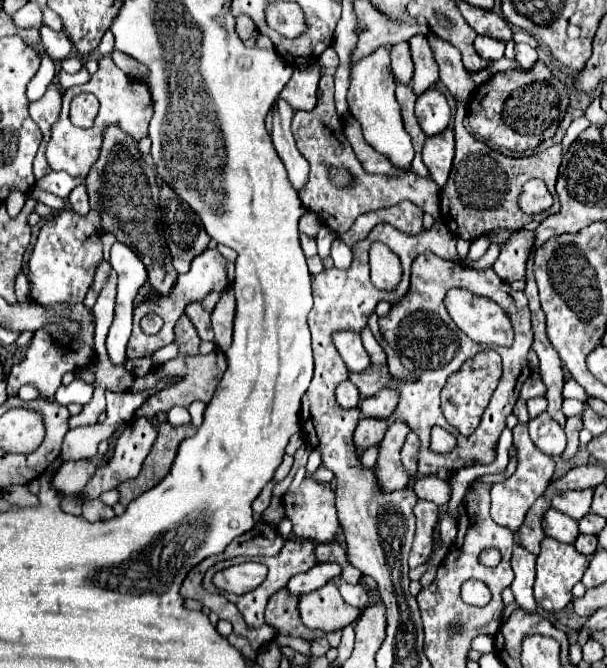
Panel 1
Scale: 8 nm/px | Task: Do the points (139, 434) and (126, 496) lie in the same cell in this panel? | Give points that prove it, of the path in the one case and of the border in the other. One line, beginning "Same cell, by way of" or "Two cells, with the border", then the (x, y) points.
Two cells, with the border (118, 489), (120, 484), (133, 480), (140, 475), (144, 462), (151, 452), (157, 438), (157, 426), (153, 425), (151, 419)

